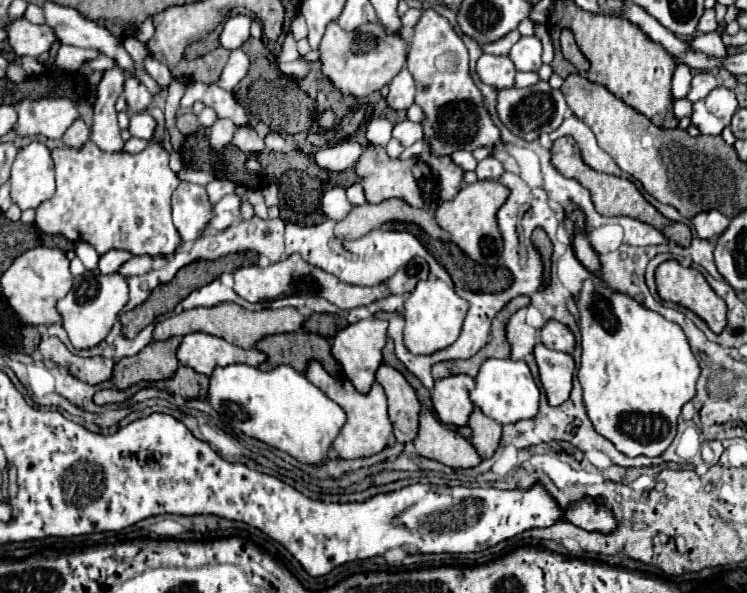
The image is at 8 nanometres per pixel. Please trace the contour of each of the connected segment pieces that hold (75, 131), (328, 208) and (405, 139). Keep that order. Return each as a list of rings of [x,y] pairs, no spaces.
[[[76,119],[76,121],[68,127],[68,131],[64,133],[62,143],[68,145],[68,147],[80,149],[88,139],[90,139],[90,129],[86,127],[86,123],[84,123],[82,119]]]
[[[332,187],[324,193],[322,209],[334,221],[342,221],[353,207],[355,206],[346,199],[346,191],[342,187]]]
[[[412,121],[396,123],[396,125],[394,125],[392,135],[394,135],[394,137],[396,137],[404,147],[410,147],[414,141],[418,141],[418,139],[422,139],[424,137],[420,123],[412,123]]]

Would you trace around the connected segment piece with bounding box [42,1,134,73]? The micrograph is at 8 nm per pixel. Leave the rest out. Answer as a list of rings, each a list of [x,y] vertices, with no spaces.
[[[44,1],[42,11],[46,17],[46,25],[52,27],[60,43],[68,43],[84,49],[100,49],[104,55],[116,59],[124,71],[130,73],[134,71],[134,61],[130,53],[118,43],[118,37],[114,37],[102,25],[84,19],[76,9],[68,9],[52,1]]]

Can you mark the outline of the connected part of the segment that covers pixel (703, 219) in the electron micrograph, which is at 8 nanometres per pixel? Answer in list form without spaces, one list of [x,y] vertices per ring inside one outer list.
[[[708,211],[708,213],[700,213],[692,219],[692,225],[696,229],[696,235],[700,239],[716,239],[720,237],[726,227],[728,227],[728,219],[718,213],[718,211]]]

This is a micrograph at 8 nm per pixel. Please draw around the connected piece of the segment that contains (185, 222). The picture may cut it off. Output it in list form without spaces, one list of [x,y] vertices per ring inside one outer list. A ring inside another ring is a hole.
[[[182,181],[172,195],[172,219],[182,241],[196,241],[212,217],[204,187]]]

